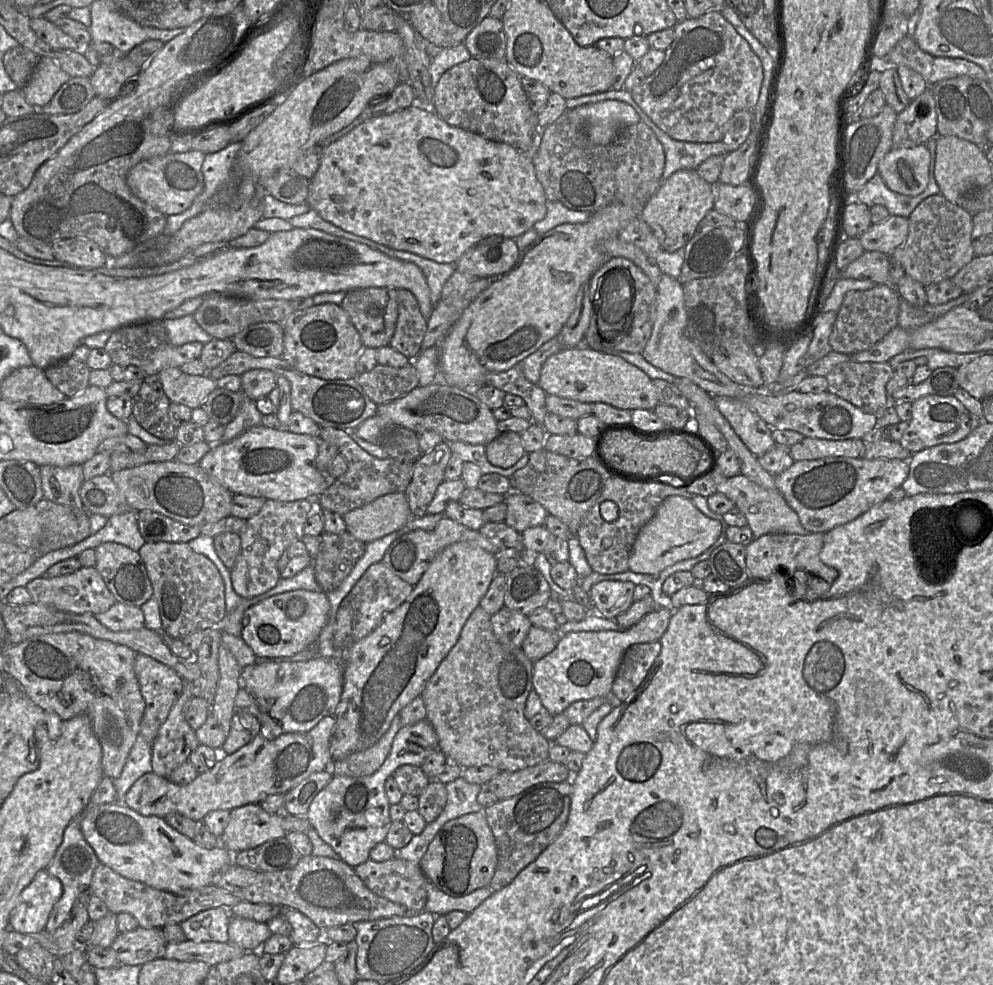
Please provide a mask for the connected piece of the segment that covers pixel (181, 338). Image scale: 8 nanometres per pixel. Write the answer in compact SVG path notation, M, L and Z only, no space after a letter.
M194 315L164 319L163 322L169 340L174 346L191 342L206 344L214 339L197 324Z

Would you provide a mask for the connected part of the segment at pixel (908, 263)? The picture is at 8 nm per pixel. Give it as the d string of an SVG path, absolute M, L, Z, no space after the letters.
M942 194L924 199L908 217L908 221L906 240L889 257L903 267L905 275L922 285L950 280L975 257L971 242L972 215Z

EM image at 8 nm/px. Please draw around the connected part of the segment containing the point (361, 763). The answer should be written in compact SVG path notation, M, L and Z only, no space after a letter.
M398 714L394 717L388 731L373 746L334 762L333 777L338 775L365 777L376 773L389 756L393 740L402 726Z

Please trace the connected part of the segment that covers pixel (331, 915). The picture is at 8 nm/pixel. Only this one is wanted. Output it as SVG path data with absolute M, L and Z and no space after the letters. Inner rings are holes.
M324 856L302 857L295 867L277 872L256 872L232 863L214 875L211 885L228 891L242 901L297 910L321 931L344 924L410 914L405 906L368 889L353 867L341 859Z

